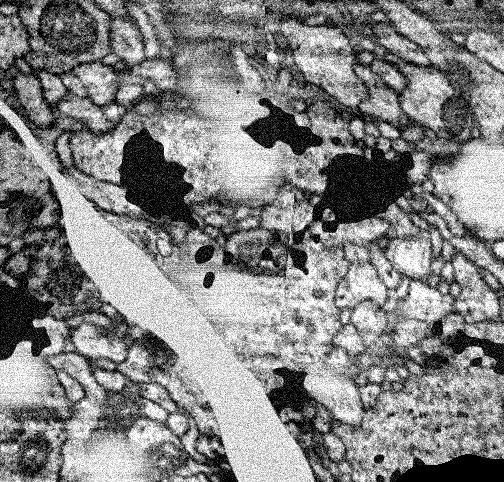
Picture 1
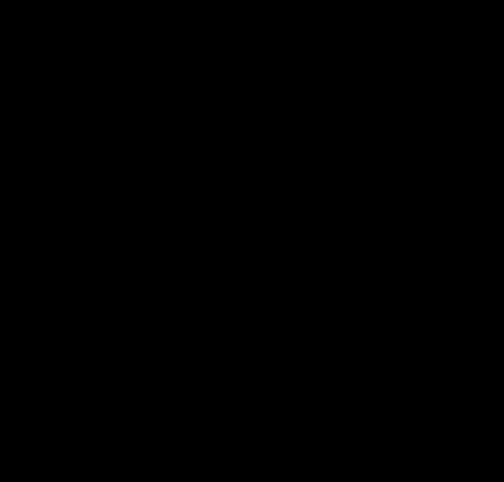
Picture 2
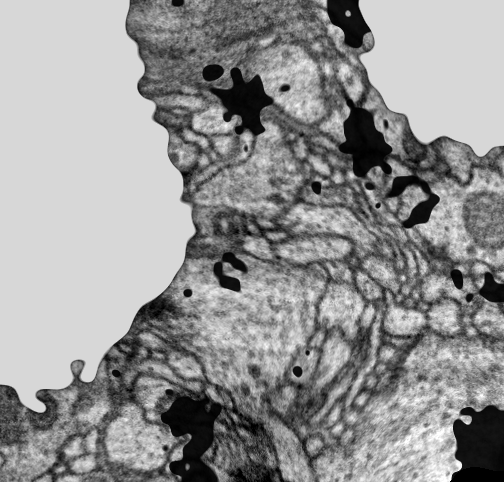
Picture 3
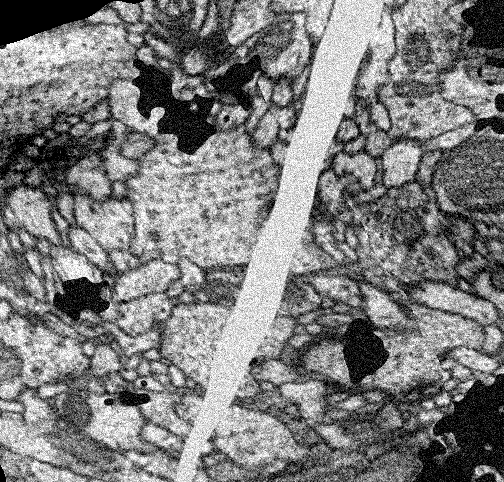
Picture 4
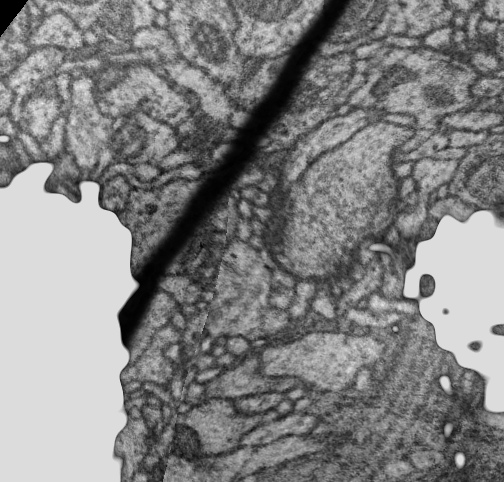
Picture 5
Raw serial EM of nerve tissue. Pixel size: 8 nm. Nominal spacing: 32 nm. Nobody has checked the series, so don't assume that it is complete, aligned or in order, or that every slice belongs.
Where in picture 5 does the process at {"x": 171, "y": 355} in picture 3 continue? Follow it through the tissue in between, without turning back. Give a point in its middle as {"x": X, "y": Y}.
{"x": 145, "y": 173}

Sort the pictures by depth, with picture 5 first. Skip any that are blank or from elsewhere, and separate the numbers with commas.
5, 1, 4, 3

